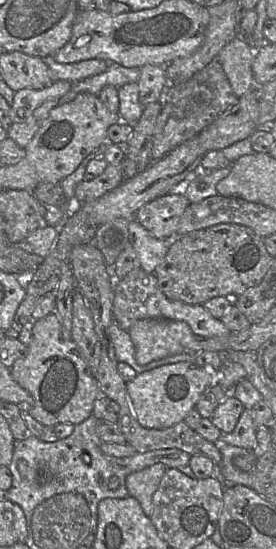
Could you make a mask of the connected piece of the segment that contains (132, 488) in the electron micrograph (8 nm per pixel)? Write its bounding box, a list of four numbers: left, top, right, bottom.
[126,463,168,517]

